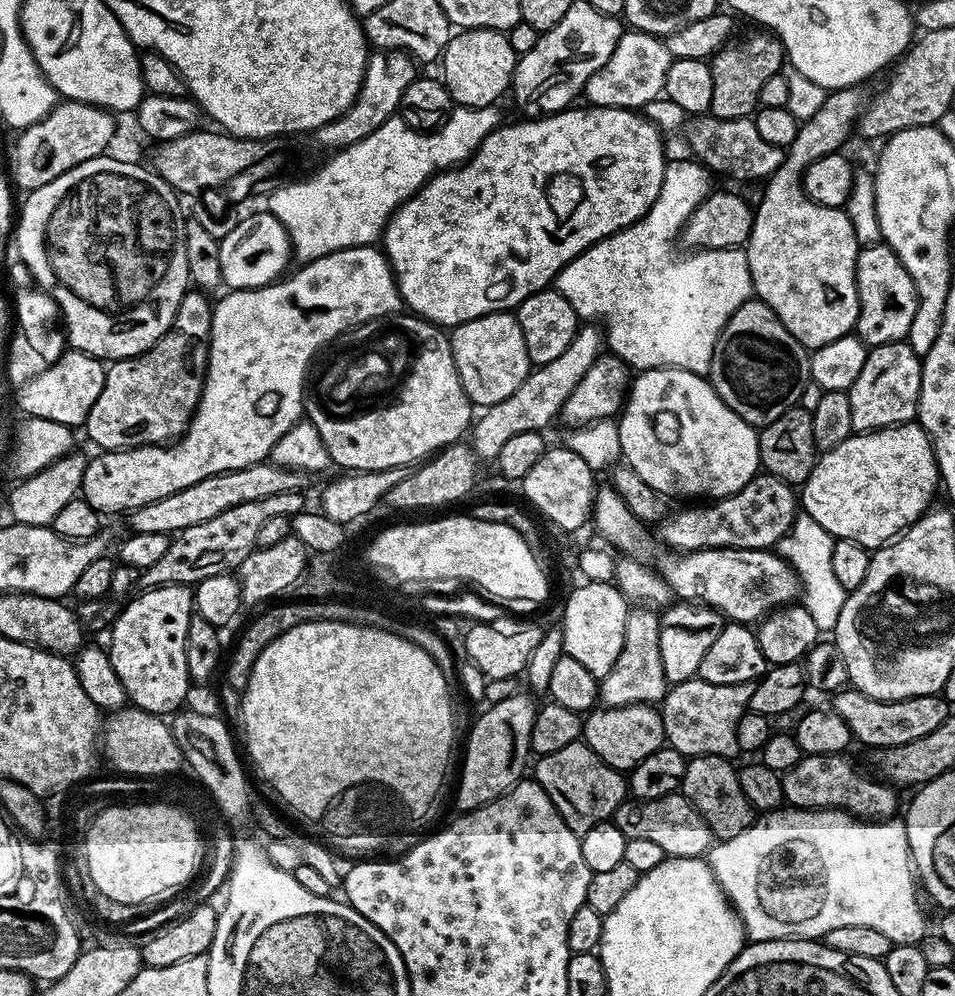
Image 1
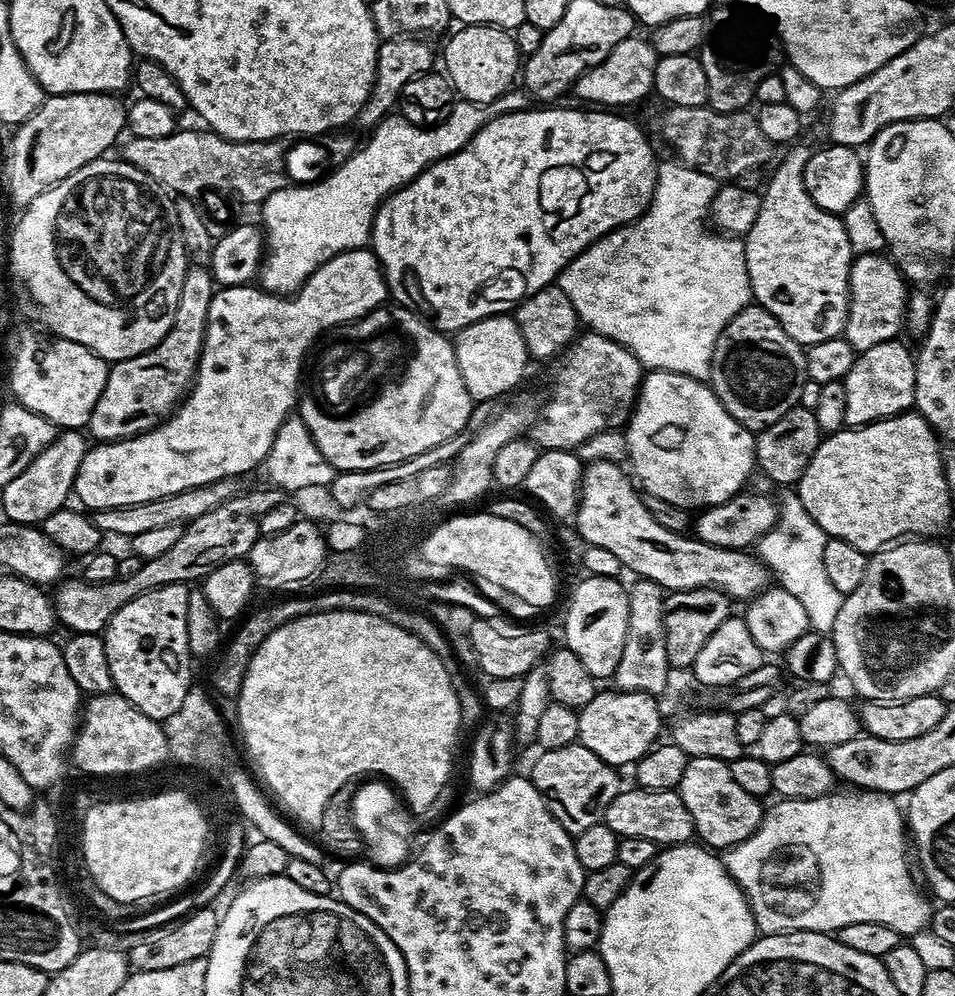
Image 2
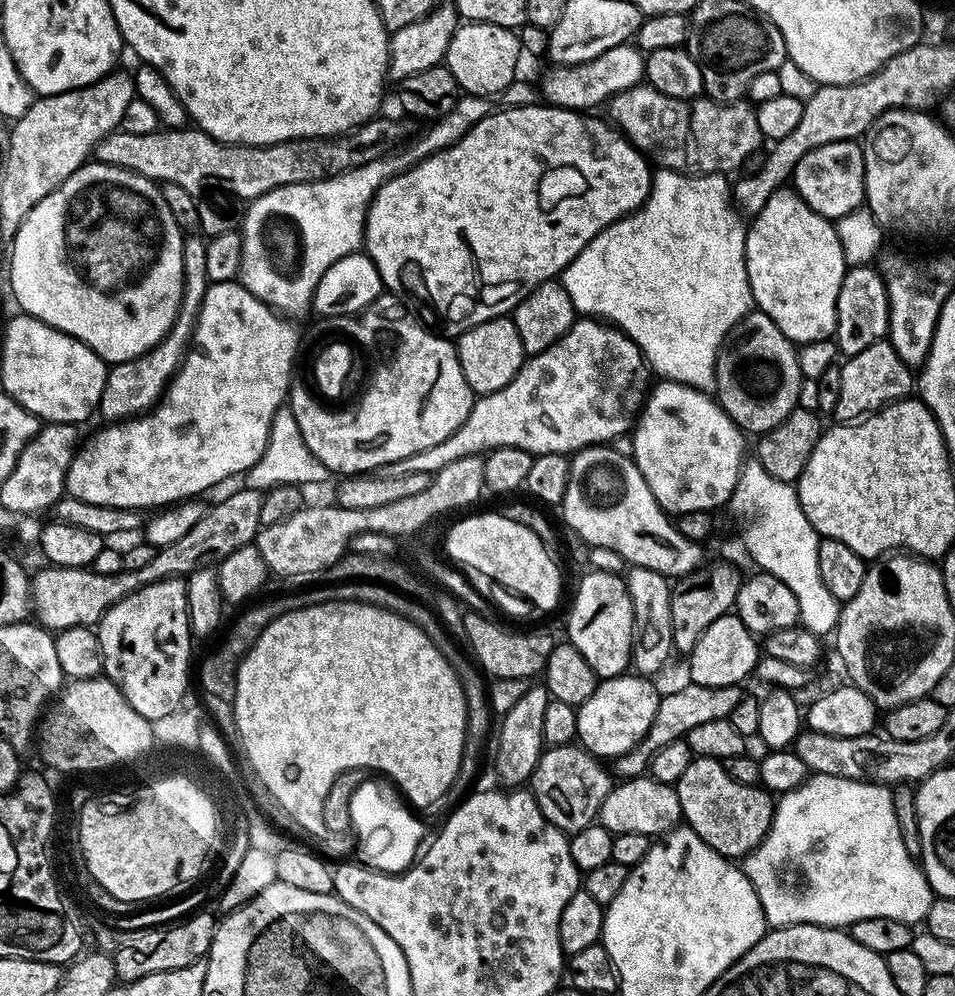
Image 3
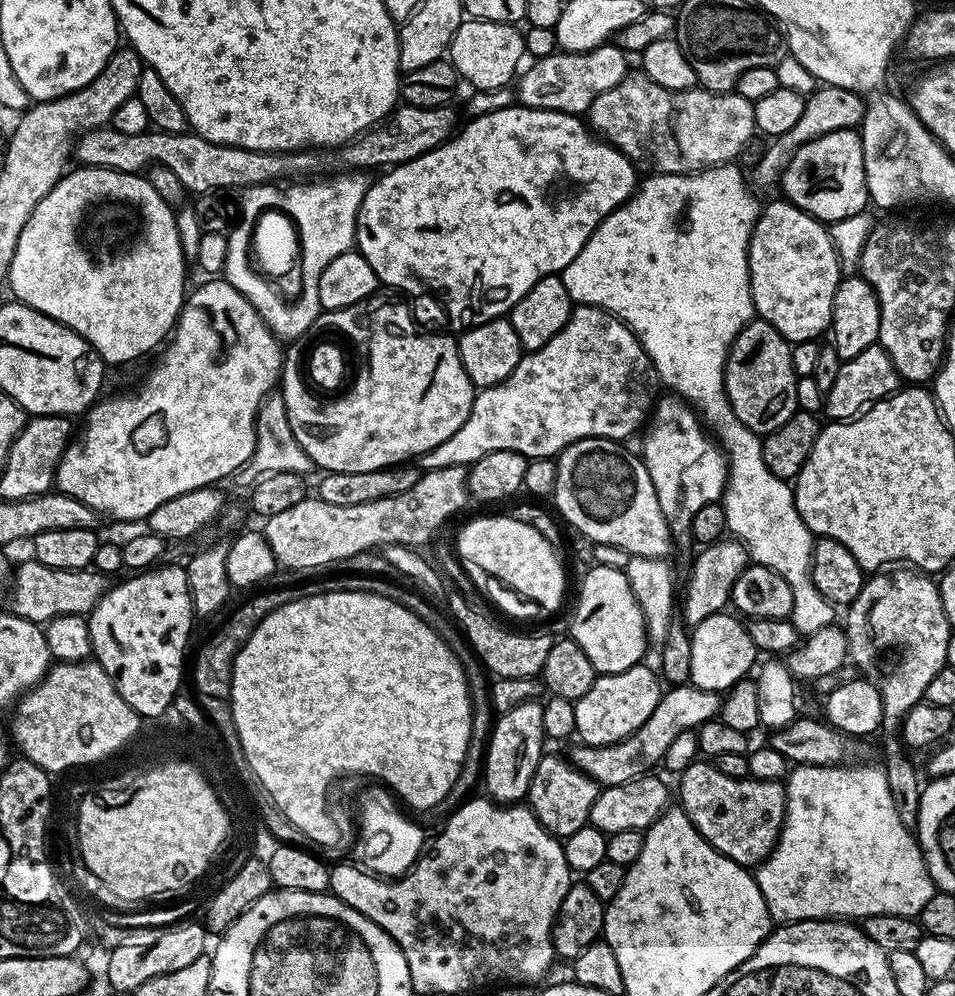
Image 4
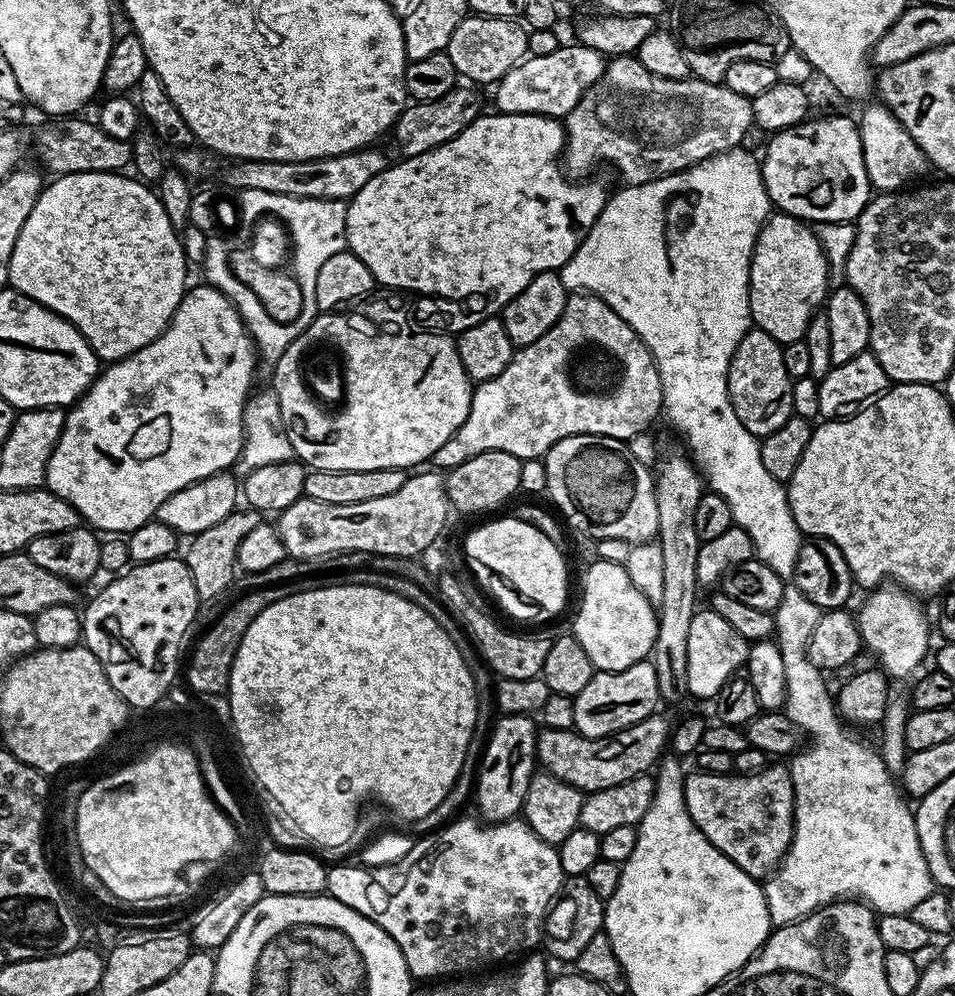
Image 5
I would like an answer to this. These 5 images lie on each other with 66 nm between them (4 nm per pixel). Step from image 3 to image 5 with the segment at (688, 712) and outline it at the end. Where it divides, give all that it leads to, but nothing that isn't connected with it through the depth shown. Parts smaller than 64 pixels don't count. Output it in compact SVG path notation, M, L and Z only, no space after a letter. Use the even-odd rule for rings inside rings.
M660 715L642 718L642 722L603 738L590 738L571 728L544 728L536 737L536 759L539 767L585 794L597 792L606 786L618 786L622 782L630 782L630 778L635 776L651 773L670 744L670 723L668 724L666 717Z

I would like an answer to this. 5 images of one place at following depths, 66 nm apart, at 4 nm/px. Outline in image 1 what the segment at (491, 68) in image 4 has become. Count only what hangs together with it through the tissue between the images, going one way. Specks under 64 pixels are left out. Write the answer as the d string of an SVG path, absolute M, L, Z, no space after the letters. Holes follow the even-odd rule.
M466 28L457 31L444 48L442 79L452 96L453 105L477 108L496 104L499 96L509 91L518 55L511 48L509 37L494 28Z

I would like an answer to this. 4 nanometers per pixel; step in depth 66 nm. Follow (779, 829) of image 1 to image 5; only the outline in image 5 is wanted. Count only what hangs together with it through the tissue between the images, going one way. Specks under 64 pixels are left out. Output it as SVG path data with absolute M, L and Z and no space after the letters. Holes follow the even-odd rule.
M794 586L785 587L782 594L782 602L776 607L774 613L776 618L775 639L780 645L780 653L782 654L782 662L786 662L786 698L784 699L783 713L790 718L790 722L794 722L800 727L801 733L805 737L812 739L812 745L801 747L799 751L791 757L790 775L792 778L792 789L794 790L794 826L792 827L792 841L788 847L788 853L784 856L784 861L780 863L780 867L763 881L762 887L764 897L766 898L766 906L768 913L772 919L773 925L783 926L785 924L794 924L803 916L809 916L811 912L816 912L820 908L825 908L827 904L833 904L841 898L855 898L868 905L869 908L877 913L883 914L908 914L914 906L918 906L918 902L922 902L922 898L926 898L926 894L934 891L934 881L926 858L922 854L922 846L918 838L918 830L916 829L916 817L913 809L908 808L909 801L902 795L901 789L890 775L888 767L884 764L884 757L879 751L876 752L872 748L867 748L860 740L855 740L852 736L844 733L845 725L842 723L842 717L838 711L837 701L828 693L828 684L824 681L825 673L808 661L807 648L814 634L815 627L821 617L822 610L818 606L814 606L814 602L810 602L810 598L806 598L806 594L802 594L802 590L798 590Z

